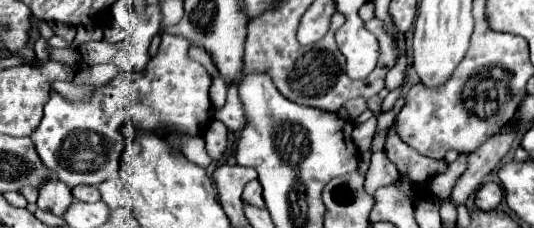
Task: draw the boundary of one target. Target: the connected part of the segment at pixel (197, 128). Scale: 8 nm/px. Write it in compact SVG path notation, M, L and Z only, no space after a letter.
M162 33L158 55L150 59L144 73L120 73L88 103L68 103L52 91L44 105L44 117L30 135L44 165L68 187L98 185L120 169L120 155L126 143L122 125L126 121L146 131L158 131L158 125L166 123L178 133L200 135L212 117L208 99L212 79L198 61L188 57L190 45L186 37Z

